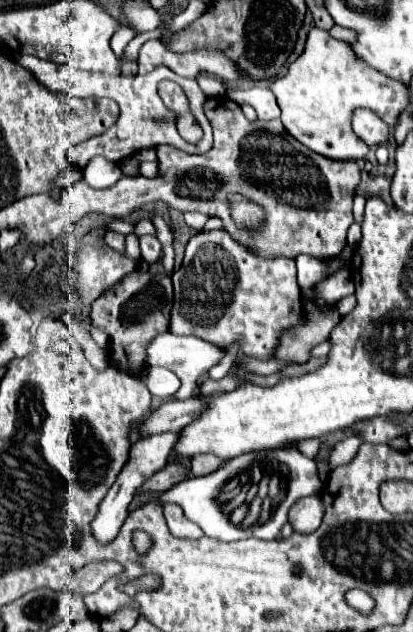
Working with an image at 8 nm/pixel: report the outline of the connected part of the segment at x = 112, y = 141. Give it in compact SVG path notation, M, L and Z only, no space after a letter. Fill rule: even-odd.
M20 55L18 57L20 65L24 65L28 71L32 71L32 75L50 91L62 91L68 95L78 95L80 97L110 97L120 105L120 117L116 121L116 125L112 125L108 131L104 131L104 135L86 139L80 145L74 145L68 151L68 159L72 165L84 167L94 155L104 155L110 161L120 161L124 157L134 155L140 149L146 147L158 147L162 143L174 145L186 153L206 153L212 147L212 127L204 115L204 103L206 103L206 95L202 93L202 89L198 87L198 83L194 79L186 79L186 77L178 77L176 73L172 73L166 67L158 67L156 71L148 73L148 75L104 75L98 71L76 71L74 67L68 67L68 63L48 63L44 59L36 59L32 55ZM162 79L170 79L176 81L182 89L186 89L186 97L190 101L190 105L196 111L196 119L200 121L202 129L204 129L204 137L196 143L190 145L186 143L178 133L176 133L176 125L174 119L170 117L170 111L164 107L160 95L158 95L158 83Z

